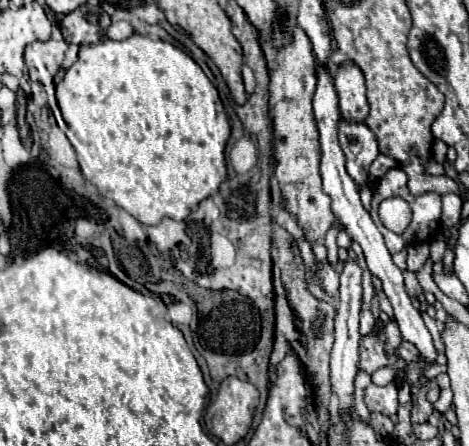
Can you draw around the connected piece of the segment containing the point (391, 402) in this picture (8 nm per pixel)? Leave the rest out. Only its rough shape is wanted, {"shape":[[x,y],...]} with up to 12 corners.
{"shape":[[370,384],[364,390],[368,410],[386,416],[398,410],[398,386]]}

